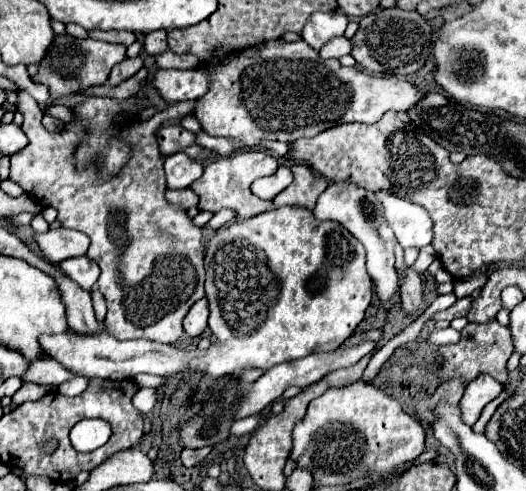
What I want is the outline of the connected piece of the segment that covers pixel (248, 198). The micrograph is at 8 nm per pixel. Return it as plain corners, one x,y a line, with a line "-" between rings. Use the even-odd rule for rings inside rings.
249,149
249,151
237,151
233,155
227,155
223,159
215,159
211,163
205,165
203,175
191,185
191,189
199,195
199,209
201,211
213,211
217,213
223,207
229,207
233,211
237,211
237,219
247,219
247,217
255,217
263,211
273,209
271,201
263,201
259,197
255,197
249,189
249,185
263,177
263,175
271,175
275,173
279,167
277,159
263,149

